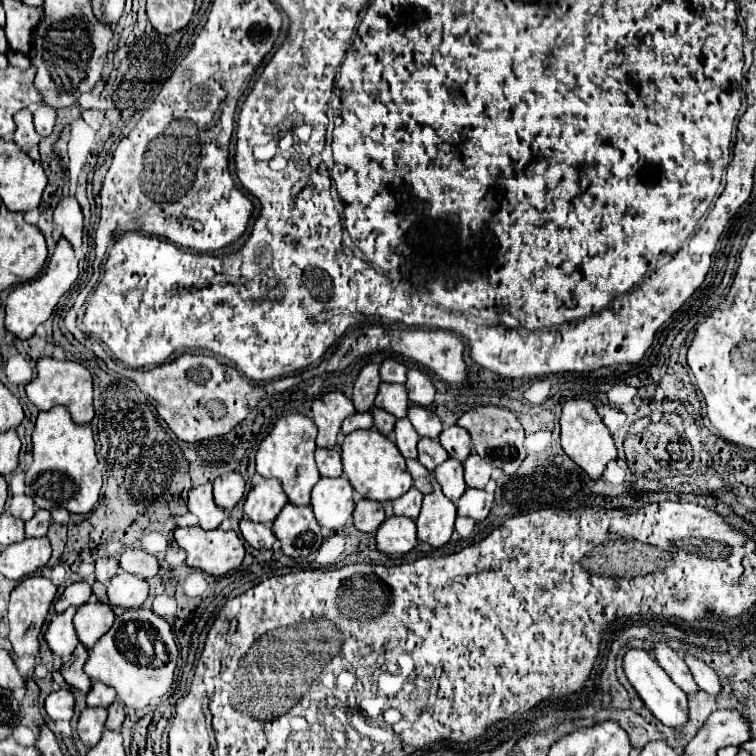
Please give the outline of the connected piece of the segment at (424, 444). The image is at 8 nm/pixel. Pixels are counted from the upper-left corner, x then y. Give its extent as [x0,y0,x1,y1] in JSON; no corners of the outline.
[417,438,449,472]

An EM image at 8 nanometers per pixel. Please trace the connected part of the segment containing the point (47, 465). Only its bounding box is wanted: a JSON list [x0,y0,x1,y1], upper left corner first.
[25,406,101,514]

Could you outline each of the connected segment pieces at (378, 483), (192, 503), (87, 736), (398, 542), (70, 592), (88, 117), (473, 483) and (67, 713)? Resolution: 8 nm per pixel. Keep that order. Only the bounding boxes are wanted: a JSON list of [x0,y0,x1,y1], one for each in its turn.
[[341,428,413,502],[189,484,225,530],[79,708,107,746],[375,516,417,554],[55,580,93,612],[83,110,105,130],[465,452,491,488],[45,688,75,720]]

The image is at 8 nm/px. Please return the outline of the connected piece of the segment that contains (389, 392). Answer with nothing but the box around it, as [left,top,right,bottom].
[375,384,409,418]

